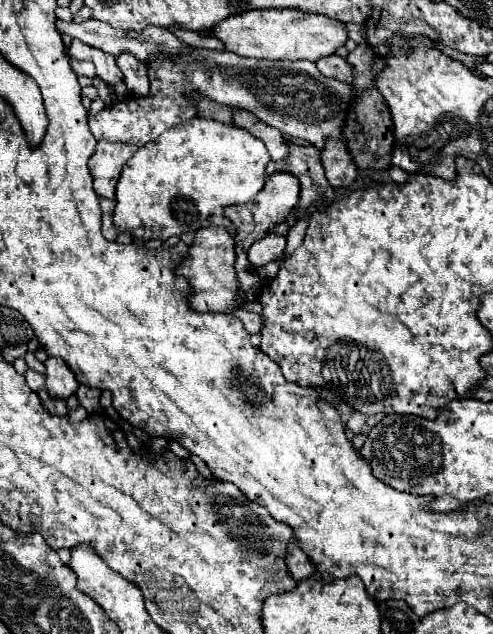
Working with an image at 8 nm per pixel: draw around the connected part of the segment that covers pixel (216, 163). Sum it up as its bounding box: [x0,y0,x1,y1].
[114,118,270,240]

